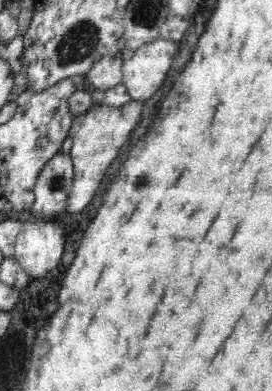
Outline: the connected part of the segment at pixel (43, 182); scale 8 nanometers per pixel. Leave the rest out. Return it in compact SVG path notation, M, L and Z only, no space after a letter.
M60 150L47 162L34 186L34 203L30 208L37 220L66 210L74 169L72 158Z

